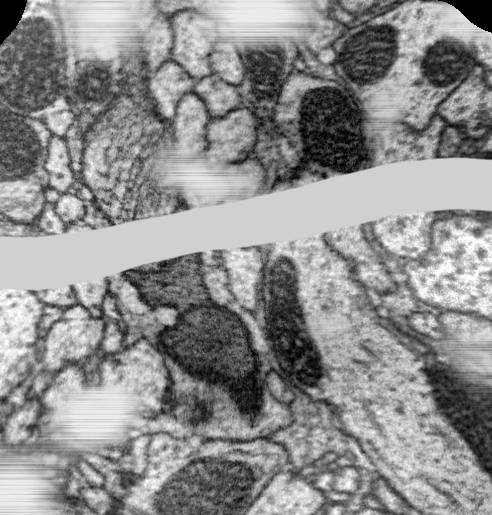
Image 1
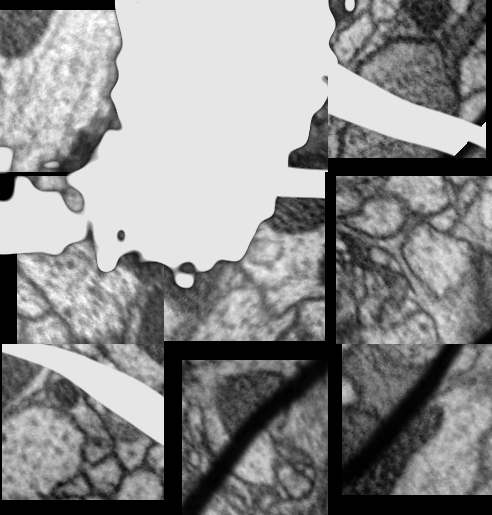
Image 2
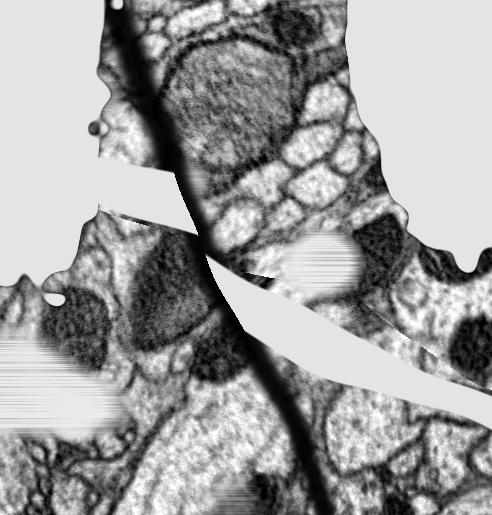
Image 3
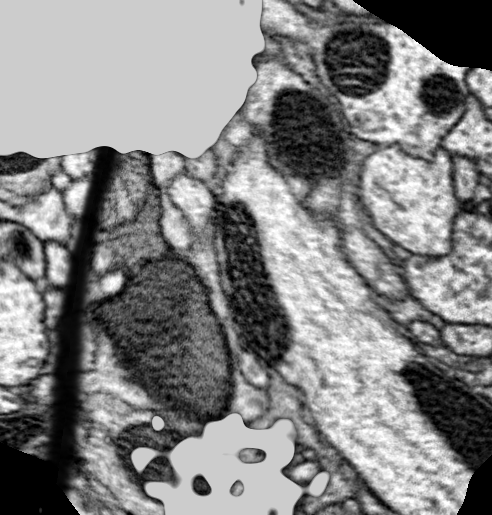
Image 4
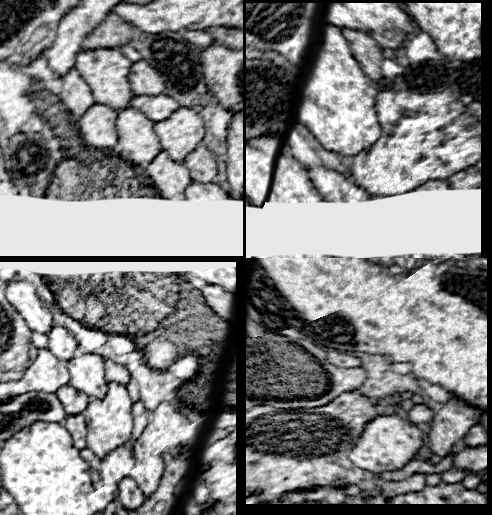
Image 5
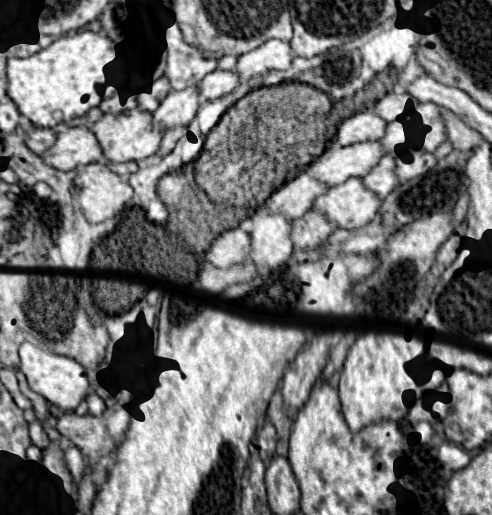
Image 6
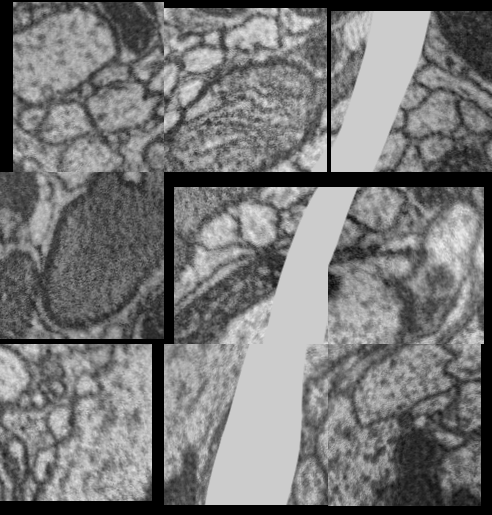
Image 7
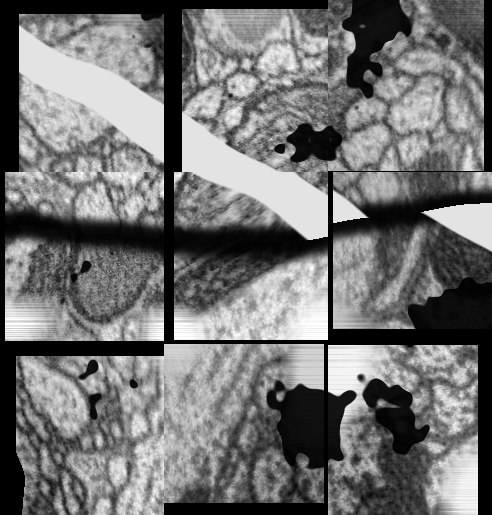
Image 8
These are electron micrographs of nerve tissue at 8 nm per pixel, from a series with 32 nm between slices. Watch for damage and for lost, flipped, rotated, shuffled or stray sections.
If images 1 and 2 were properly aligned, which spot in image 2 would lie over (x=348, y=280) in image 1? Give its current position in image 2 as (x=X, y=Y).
(x=464, y=489)

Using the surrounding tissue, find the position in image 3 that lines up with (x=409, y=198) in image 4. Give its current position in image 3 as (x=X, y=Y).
(x=368, y=425)

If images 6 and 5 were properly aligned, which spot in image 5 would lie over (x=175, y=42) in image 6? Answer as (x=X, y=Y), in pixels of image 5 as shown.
(x=20, y=385)

